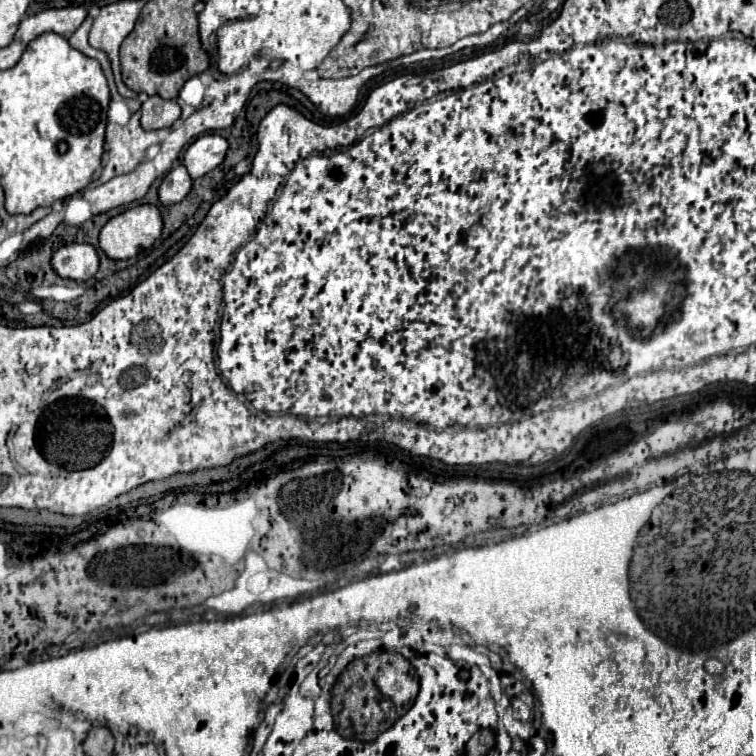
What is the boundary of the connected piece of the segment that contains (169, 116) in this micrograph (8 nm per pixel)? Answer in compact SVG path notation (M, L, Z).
M159 95L149 97L141 105L141 127L143 129L165 129L171 127L181 115L179 105L171 99L163 99Z

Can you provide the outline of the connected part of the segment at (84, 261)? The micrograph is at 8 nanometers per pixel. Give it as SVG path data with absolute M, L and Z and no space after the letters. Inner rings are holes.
M67 243L53 253L51 267L59 277L85 283L97 273L99 257L89 243Z

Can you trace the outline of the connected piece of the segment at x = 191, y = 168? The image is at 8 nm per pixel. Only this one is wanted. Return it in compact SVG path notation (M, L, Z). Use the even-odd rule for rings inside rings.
M201 135L187 147L183 165L187 167L191 179L199 179L205 173L213 171L223 161L225 153L227 141L221 135Z

